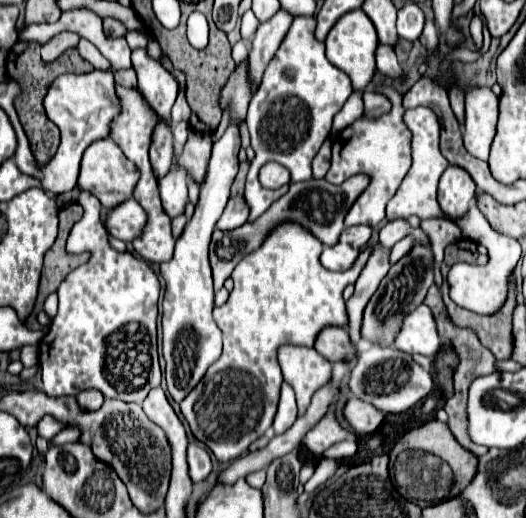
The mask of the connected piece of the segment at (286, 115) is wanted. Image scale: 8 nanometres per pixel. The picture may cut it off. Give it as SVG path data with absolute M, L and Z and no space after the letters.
M314 16L294 18L286 38L282 40L276 56L268 64L260 90L254 94L246 124L252 138L252 148L256 158L250 164L246 180L246 202L250 206L250 220L264 214L274 200L288 192L288 184L278 190L262 188L258 182L258 170L262 164L276 160L278 164L290 170L290 182L310 180L312 178L312 158L320 150L322 142L332 130L334 116L342 110L348 96L354 92L350 78L328 62L324 52L324 42L318 42L314 36L316 20Z

